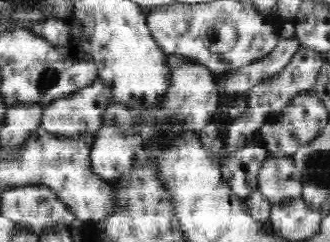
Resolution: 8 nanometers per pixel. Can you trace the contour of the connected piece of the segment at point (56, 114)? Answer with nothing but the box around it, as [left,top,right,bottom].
[40,80,111,139]

